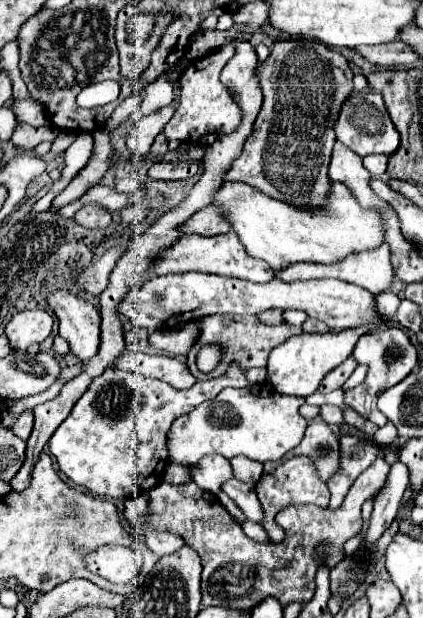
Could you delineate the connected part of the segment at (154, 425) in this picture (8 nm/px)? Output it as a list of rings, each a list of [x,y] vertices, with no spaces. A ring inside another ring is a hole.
[[[230,364],[220,378],[196,382],[188,390],[176,390],[162,380],[142,374],[106,368],[102,376],[92,380],[90,388],[80,396],[78,404],[74,404],[70,416],[52,434],[48,442],[50,454],[74,484],[96,496],[138,496],[162,480],[168,464],[166,434],[170,424],[228,386],[246,386],[246,378],[238,364]]]

